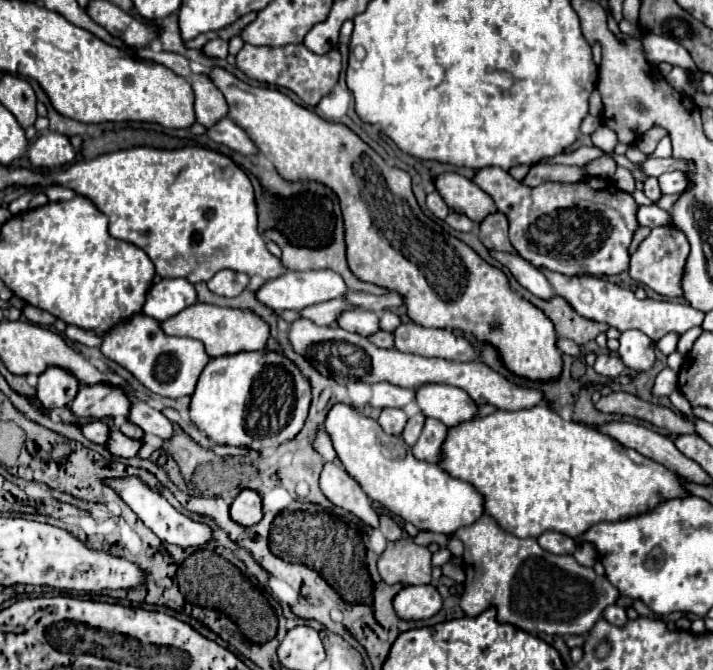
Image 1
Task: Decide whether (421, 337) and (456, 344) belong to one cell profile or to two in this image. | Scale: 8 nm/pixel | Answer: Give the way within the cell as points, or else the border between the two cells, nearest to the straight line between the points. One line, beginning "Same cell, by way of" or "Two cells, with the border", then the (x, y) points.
Same cell, by way of (448, 340)

